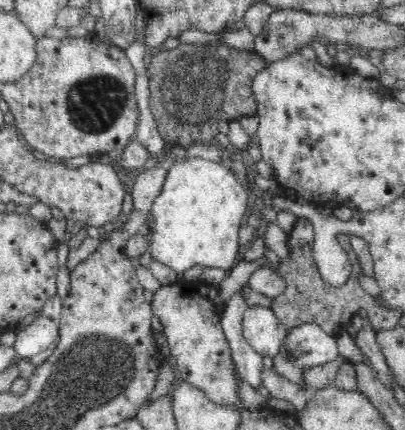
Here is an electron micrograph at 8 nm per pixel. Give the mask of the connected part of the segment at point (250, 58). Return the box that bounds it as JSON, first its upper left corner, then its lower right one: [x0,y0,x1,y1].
[144,40,267,146]

